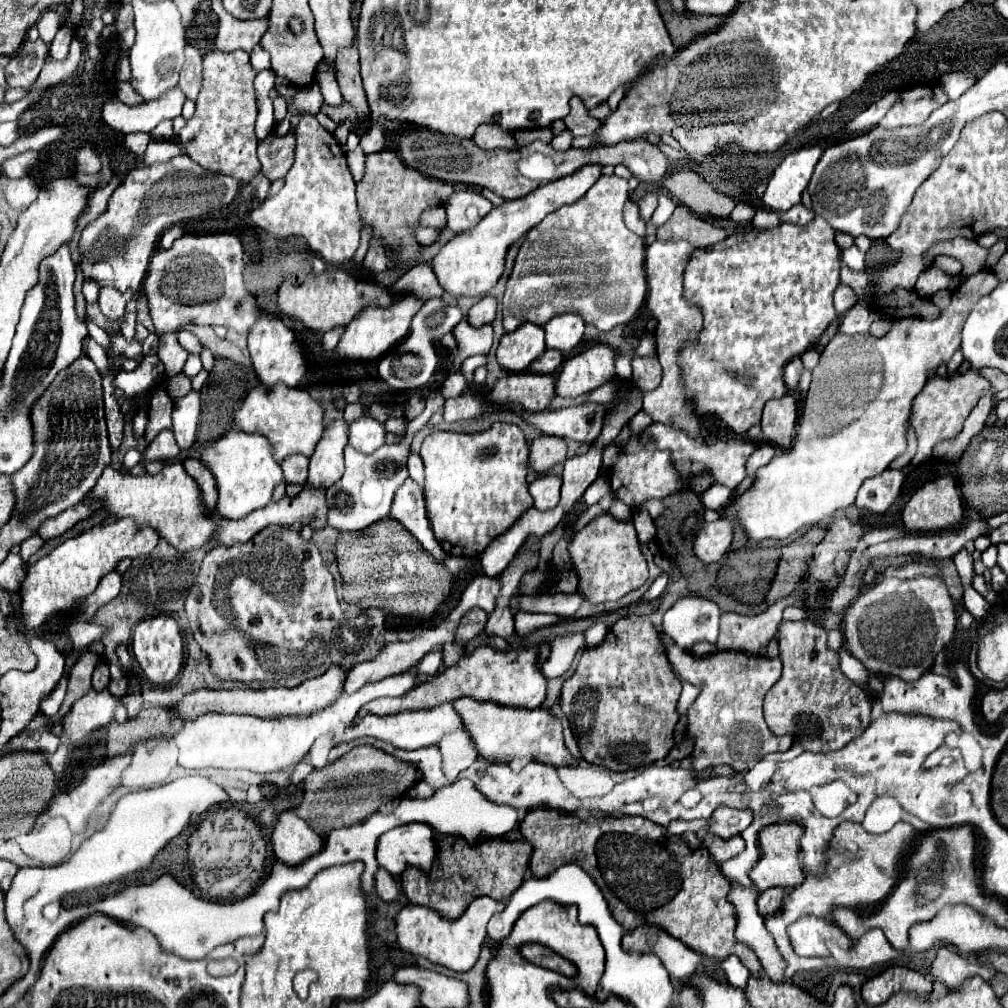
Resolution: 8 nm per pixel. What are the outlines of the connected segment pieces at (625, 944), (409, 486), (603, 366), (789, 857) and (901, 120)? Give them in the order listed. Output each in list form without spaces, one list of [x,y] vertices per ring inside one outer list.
[[[638,926],[626,932],[622,936],[622,948],[628,952],[636,950],[656,954],[662,960],[674,984],[684,982],[702,966],[702,956],[698,956],[694,950],[660,930],[658,926]]]
[[[408,478],[398,488],[394,504],[392,504],[390,518],[398,520],[422,544],[422,548],[428,550],[438,562],[444,562],[446,554],[444,554],[440,542],[436,542],[436,538],[434,538],[434,534],[428,526],[422,488],[412,478]]]
[[[594,344],[592,348],[572,356],[556,376],[556,396],[576,398],[612,380],[616,350],[608,344]]]
[[[780,822],[770,824],[760,830],[758,842],[760,842],[760,860],[750,870],[750,880],[754,882],[758,892],[764,892],[768,888],[780,886],[780,888],[794,888],[800,882],[804,882],[804,870],[800,866],[800,838],[802,838],[802,826],[798,822]]]
[[[914,84],[898,94],[896,104],[880,120],[882,128],[898,128],[924,123],[930,114],[947,102],[948,97],[936,84]]]

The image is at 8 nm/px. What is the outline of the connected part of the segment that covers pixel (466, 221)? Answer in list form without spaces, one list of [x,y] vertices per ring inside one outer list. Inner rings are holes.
[[[470,190],[452,192],[444,204],[444,210],[448,216],[448,228],[460,234],[476,226],[492,208],[494,206],[482,194],[476,194]]]

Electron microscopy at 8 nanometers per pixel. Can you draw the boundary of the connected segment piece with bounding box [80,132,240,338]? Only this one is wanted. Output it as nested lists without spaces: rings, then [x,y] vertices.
[[[134,132],[134,134],[128,134],[124,138],[124,146],[130,148],[136,156],[138,156],[138,166],[136,170],[132,170],[124,182],[116,188],[116,192],[112,194],[110,198],[110,204],[108,204],[108,210],[92,224],[88,224],[82,232],[82,240],[80,240],[80,250],[82,250],[82,272],[84,276],[90,276],[90,278],[96,278],[96,282],[100,286],[110,286],[110,288],[116,288],[118,292],[126,292],[126,290],[132,290],[132,300],[126,304],[126,314],[124,314],[124,324],[120,326],[122,328],[122,334],[126,338],[132,338],[134,336],[134,326],[136,326],[136,300],[140,298],[140,284],[144,280],[144,270],[150,262],[150,256],[154,254],[156,250],[156,240],[160,238],[160,234],[164,232],[164,228],[170,228],[172,224],[178,224],[186,218],[196,218],[196,216],[202,216],[206,212],[212,212],[214,208],[220,210],[224,206],[228,206],[238,190],[240,190],[240,184],[234,180],[234,178],[228,178],[228,176],[220,176],[220,174],[210,174],[208,170],[200,168],[196,162],[192,162],[186,154],[180,154],[168,162],[160,162],[160,164],[152,164],[152,166],[144,166],[140,162],[144,150],[146,150],[146,144],[148,144],[150,136],[144,134],[144,132]]]

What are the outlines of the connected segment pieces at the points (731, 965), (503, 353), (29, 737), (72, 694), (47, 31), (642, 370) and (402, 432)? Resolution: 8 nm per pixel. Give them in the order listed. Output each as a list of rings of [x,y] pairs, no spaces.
[[[730,956],[730,958],[722,960],[720,966],[726,972],[726,976],[728,976],[728,980],[730,980],[732,986],[736,986],[736,988],[744,988],[746,986],[746,982],[750,978],[750,972],[738,962],[736,956]]]
[[[524,322],[514,332],[502,336],[498,350],[496,350],[496,358],[504,370],[522,372],[544,350],[546,346],[544,346],[542,326]]]
[[[42,712],[16,736],[10,740],[10,746],[14,750],[34,750],[42,754],[54,754],[60,744],[60,738],[56,738],[50,732],[50,726],[46,724],[46,718]]]
[[[86,652],[80,658],[80,662],[74,666],[74,674],[70,674],[70,678],[68,678],[68,690],[66,690],[66,698],[62,702],[62,708],[60,708],[60,718],[70,710],[70,706],[80,696],[84,696],[92,688],[92,672],[98,662],[100,662],[98,654]]]
[[[46,10],[40,16],[38,24],[36,24],[36,28],[40,30],[40,38],[44,40],[44,44],[48,46],[48,50],[50,50],[50,44],[52,44],[54,36],[56,36],[58,28],[60,28],[60,20],[62,20],[62,14],[56,14],[54,10]]]
[[[636,356],[632,360],[632,380],[640,380],[640,390],[650,392],[656,386],[660,386],[662,380],[662,366],[656,356],[640,358]]]
[[[402,414],[402,416],[398,416],[398,418],[390,418],[390,420],[386,422],[386,430],[392,432],[392,434],[396,434],[396,436],[398,436],[396,444],[400,444],[400,442],[404,440],[404,436],[406,436],[406,430],[408,430],[406,416]]]

